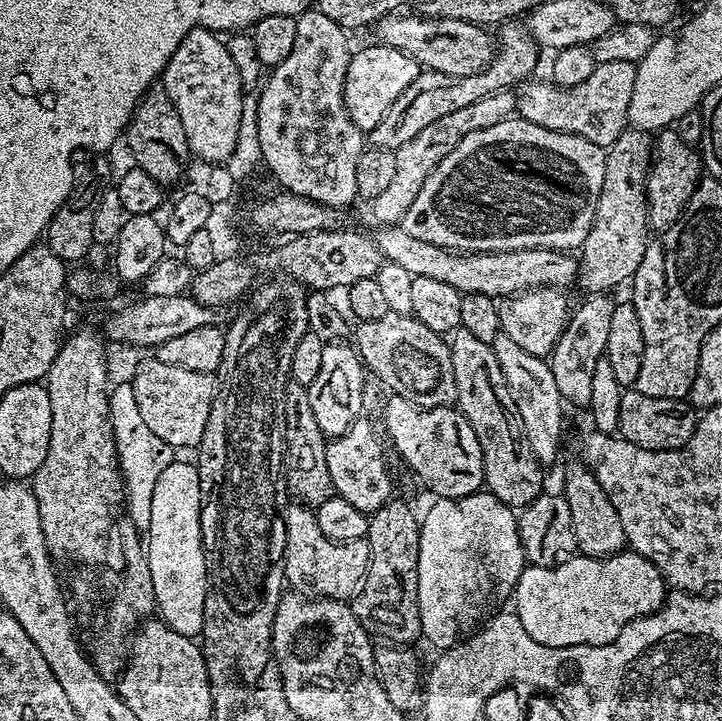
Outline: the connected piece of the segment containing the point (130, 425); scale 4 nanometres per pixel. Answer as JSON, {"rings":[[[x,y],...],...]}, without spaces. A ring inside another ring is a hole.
{"rings":[[[124,382],[111,389],[108,394],[108,421],[112,423],[112,437],[116,443],[116,456],[120,459],[120,475],[124,477],[126,509],[135,527],[147,529],[150,522],[150,508],[154,486],[158,476],[174,460],[174,450],[162,438],[158,438],[155,428],[142,422],[142,410],[138,410],[138,398],[134,398],[131,383]]]}

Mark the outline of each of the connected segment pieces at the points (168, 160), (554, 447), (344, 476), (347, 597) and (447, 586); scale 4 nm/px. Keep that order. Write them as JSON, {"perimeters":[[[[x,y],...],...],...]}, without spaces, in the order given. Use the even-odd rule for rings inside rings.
{"perimeters":[[[[153,86],[136,103],[136,109],[126,129],[126,141],[132,151],[135,167],[146,170],[161,186],[169,186],[184,172],[184,163],[190,160],[186,130],[182,130],[182,118],[170,102],[170,94],[162,86]]],[[[503,334],[496,336],[491,346],[498,366],[502,368],[502,378],[506,378],[506,390],[510,390],[510,398],[514,398],[514,406],[524,427],[524,437],[530,442],[530,450],[534,450],[541,465],[549,466],[555,462],[560,450],[560,431],[564,428],[558,382],[554,382],[549,361],[534,354],[526,354],[526,350],[522,350]]],[[[357,418],[346,434],[327,441],[326,461],[333,493],[346,498],[355,509],[371,514],[386,506],[386,502],[393,499],[394,492],[380,440],[371,422],[364,419]]],[[[299,502],[289,503],[283,514],[286,546],[282,563],[287,587],[305,598],[351,601],[364,585],[364,576],[368,573],[370,550],[367,539],[339,541],[326,538],[322,530],[318,530],[315,511]]],[[[487,490],[457,500],[437,499],[420,520],[418,542],[418,610],[420,611],[420,635],[436,647],[447,650],[461,643],[462,638],[473,635],[485,623],[489,614],[501,607],[504,599],[516,590],[518,578],[524,573],[526,561],[518,516],[509,505],[494,498]]]]}

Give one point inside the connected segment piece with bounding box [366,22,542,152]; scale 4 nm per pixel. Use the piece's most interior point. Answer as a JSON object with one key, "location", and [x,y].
{"location":[431,95]}

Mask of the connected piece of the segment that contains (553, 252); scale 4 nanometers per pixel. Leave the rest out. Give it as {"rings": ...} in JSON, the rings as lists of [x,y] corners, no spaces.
{"rings":[[[380,226],[375,229],[374,239],[380,247],[381,257],[387,263],[397,264],[410,270],[412,276],[435,278],[438,282],[446,282],[446,286],[454,286],[462,294],[486,294],[493,298],[507,298],[516,296],[528,288],[558,288],[568,290],[571,284],[578,280],[578,260],[575,255],[555,248],[535,248],[534,250],[514,250],[513,252],[451,252],[449,248],[439,248],[428,242],[421,242],[418,238],[410,238],[399,226]]]}

